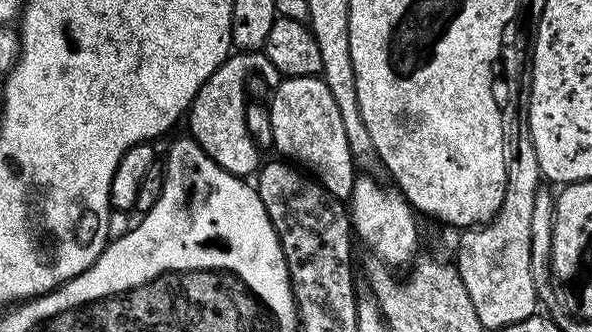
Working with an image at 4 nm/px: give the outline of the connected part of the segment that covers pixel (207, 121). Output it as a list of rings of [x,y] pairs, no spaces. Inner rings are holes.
[[[235,51],[205,79],[205,83],[197,91],[191,108],[185,117],[185,125],[189,128],[189,135],[225,171],[229,171],[235,177],[250,178],[260,168],[261,150],[253,143],[249,135],[249,127],[245,127],[245,107],[249,103],[246,93],[245,81],[250,73],[272,72],[269,59],[261,51]]]

